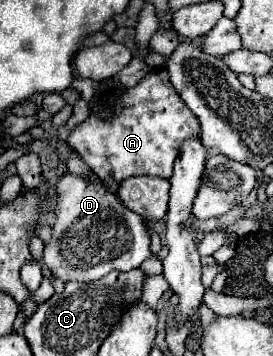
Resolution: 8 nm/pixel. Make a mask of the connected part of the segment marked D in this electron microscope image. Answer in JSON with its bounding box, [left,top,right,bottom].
[44,174,150,280]

